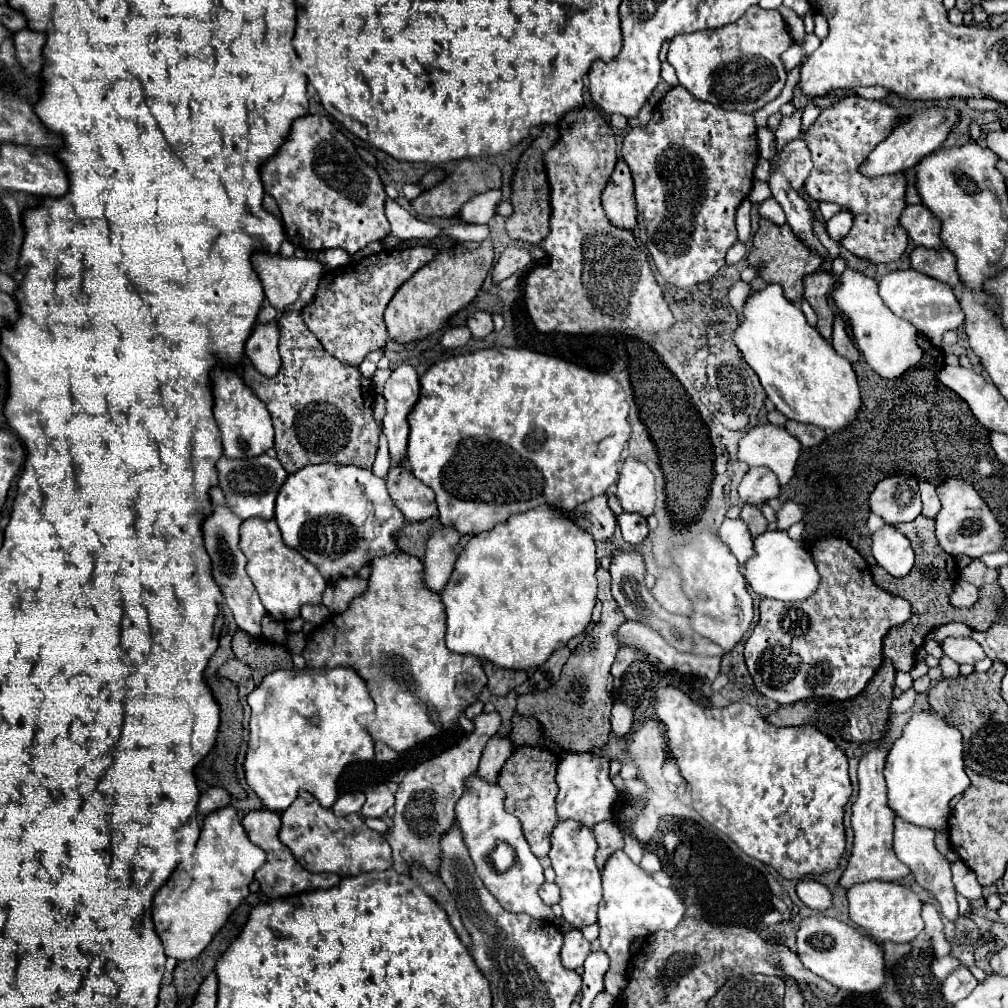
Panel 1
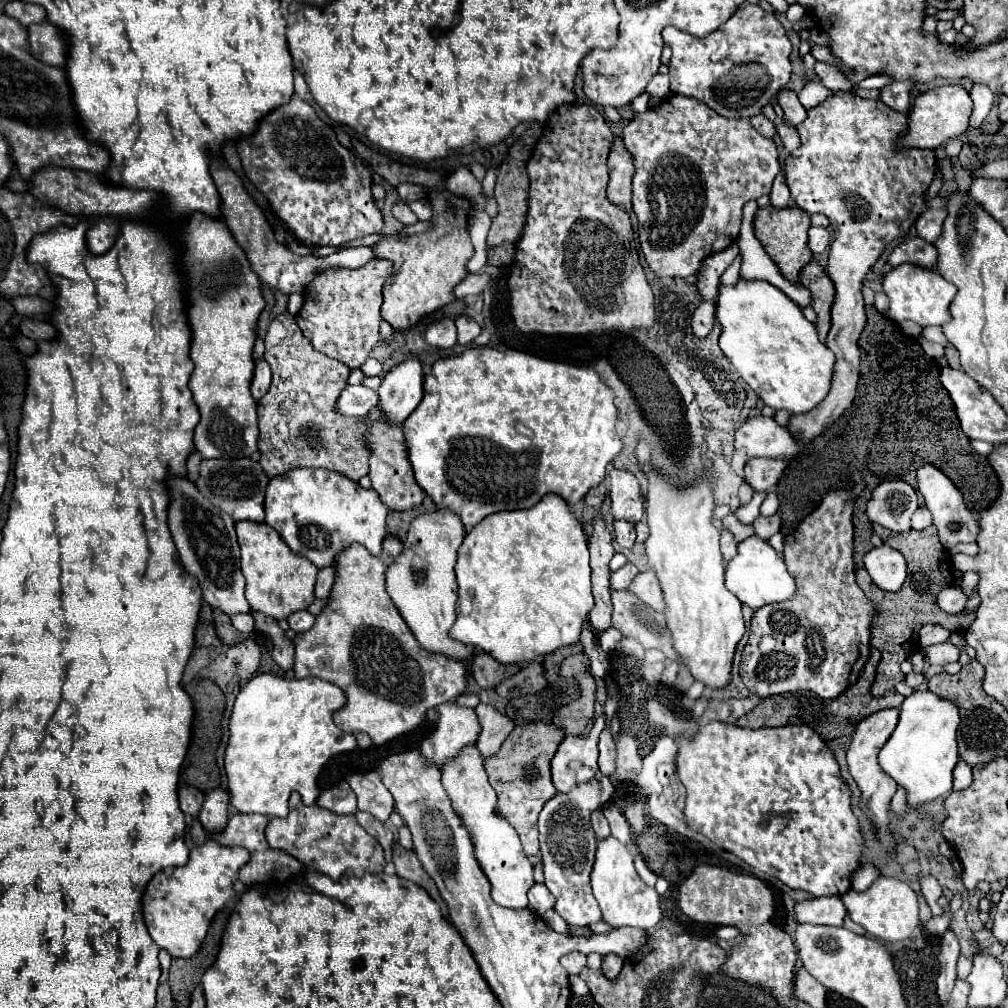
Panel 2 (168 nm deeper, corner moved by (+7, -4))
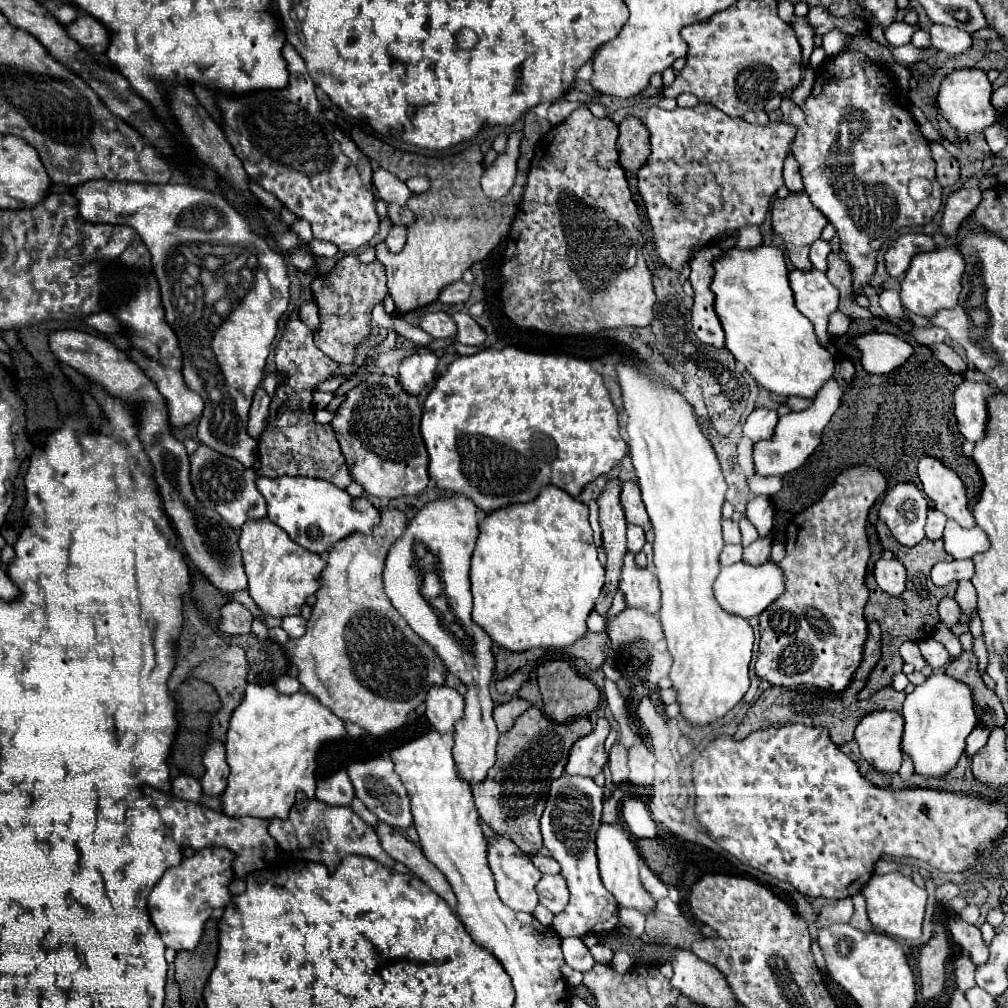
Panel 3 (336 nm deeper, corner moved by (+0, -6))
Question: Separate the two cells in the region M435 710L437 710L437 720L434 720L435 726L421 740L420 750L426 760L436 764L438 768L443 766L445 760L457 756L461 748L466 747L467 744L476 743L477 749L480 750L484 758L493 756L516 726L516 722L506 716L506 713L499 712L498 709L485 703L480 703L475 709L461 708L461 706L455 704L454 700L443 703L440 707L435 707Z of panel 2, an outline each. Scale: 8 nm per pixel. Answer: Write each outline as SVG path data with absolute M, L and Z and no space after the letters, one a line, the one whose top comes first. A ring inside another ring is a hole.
M454 701L443 703L437 710L433 730L421 740L422 755L436 764L443 766L445 760L457 756L467 744L477 743L481 732L477 713L473 708L458 706Z
M485 703L475 707L475 712L481 726L476 743L477 749L484 758L488 758L496 754L501 744L504 744L516 722L506 716L506 713L499 712L498 709Z

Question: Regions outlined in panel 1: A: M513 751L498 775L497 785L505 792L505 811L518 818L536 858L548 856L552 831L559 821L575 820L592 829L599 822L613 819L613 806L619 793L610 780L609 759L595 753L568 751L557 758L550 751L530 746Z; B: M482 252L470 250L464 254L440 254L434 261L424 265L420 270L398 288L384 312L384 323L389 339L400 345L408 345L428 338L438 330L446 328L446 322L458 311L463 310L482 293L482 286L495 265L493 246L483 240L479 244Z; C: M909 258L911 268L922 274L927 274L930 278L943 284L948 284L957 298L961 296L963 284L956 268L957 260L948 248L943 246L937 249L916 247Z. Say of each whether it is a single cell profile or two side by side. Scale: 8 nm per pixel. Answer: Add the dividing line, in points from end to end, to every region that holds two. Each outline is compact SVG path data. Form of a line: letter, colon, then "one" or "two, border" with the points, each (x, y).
A: two, border (559, 758), (554, 775), (557, 785), (557, 792), (554, 798), (555, 812), (559, 820)
B: one
C: one

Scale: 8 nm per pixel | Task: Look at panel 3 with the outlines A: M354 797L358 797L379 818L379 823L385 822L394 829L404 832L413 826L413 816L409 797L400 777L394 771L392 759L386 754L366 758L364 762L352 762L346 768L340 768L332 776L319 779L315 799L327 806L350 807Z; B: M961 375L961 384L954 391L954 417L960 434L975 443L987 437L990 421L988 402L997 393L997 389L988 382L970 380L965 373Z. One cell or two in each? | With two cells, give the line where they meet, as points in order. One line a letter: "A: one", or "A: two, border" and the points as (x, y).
A: two, border (346, 768), (346, 773), (355, 796)
B: one

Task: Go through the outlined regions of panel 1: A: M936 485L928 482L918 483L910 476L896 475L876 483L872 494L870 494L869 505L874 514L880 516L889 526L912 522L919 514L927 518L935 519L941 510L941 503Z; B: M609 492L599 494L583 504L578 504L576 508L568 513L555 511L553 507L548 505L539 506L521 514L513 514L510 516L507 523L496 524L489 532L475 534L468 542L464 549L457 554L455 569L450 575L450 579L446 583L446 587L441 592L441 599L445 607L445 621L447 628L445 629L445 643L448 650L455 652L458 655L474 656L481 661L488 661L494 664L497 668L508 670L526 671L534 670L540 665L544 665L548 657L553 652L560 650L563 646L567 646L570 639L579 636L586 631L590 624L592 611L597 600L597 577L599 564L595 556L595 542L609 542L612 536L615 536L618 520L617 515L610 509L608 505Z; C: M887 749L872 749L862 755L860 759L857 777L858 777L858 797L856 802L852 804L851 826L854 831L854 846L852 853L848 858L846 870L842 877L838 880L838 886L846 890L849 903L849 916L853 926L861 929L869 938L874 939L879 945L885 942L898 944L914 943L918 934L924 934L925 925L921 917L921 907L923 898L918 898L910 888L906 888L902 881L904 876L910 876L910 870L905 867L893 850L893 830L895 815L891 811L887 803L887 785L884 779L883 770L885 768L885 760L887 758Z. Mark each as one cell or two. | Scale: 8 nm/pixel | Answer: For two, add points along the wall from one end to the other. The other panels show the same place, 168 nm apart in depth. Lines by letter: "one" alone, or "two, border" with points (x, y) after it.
A: two, border (919, 483), (920, 498), (921, 513)
B: two, border (567, 513), (567, 517), (586, 531), (593, 541)
C: two, border (901, 882), (871, 879), (858, 882), (846, 891)

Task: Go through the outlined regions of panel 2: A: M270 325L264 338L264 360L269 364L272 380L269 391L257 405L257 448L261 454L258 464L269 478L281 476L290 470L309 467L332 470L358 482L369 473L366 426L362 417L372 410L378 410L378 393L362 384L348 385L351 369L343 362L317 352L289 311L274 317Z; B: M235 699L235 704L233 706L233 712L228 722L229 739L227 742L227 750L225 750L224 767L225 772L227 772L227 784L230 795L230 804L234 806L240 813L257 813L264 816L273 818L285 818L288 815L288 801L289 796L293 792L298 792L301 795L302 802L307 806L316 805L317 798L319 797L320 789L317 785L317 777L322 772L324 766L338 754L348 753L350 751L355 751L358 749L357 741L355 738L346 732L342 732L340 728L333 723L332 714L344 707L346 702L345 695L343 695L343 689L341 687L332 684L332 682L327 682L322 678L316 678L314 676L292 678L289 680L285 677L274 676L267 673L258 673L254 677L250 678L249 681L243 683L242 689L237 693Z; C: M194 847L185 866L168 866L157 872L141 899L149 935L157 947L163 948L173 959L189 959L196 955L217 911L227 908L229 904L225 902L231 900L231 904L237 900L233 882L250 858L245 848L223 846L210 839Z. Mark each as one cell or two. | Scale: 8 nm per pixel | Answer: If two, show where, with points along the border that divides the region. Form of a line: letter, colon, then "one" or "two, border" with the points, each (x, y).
A: two, border (347, 384), (336, 398), (335, 408), (342, 415), (361, 418)
B: one
C: one

